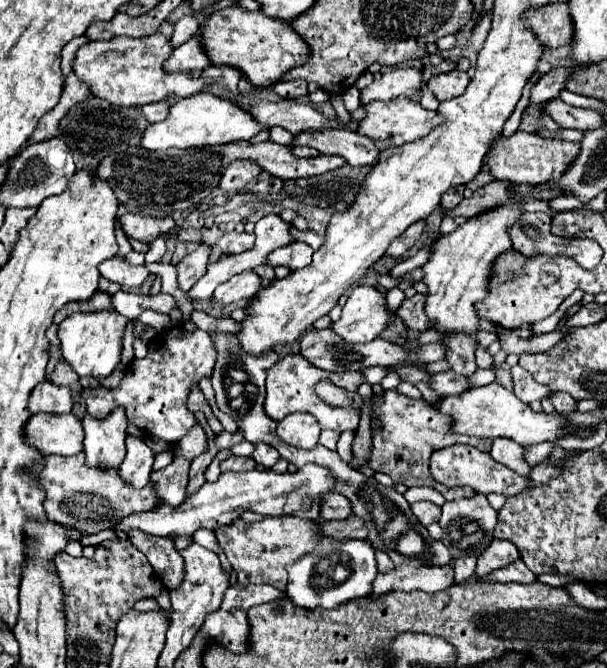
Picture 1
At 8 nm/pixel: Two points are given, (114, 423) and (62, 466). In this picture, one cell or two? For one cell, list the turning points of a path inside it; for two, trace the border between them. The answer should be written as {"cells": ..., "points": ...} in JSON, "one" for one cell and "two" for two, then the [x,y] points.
{"cells":"two","points":[[83,452],[85,455],[85,464],[87,466],[97,467],[98,469],[103,470],[118,470]]}

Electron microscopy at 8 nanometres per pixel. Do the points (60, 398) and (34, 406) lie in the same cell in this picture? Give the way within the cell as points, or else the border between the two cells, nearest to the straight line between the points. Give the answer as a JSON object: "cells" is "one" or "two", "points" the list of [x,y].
{"cells":"one","points":[[50,390],[38,402]]}

